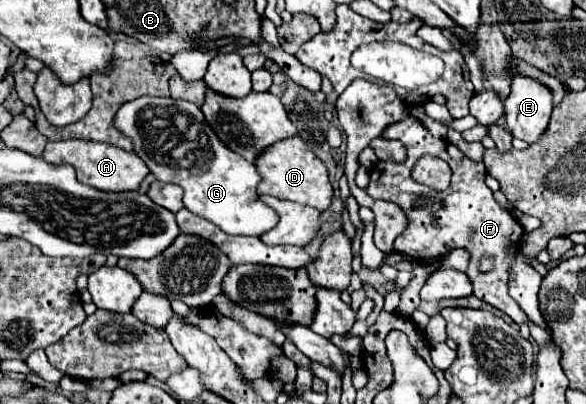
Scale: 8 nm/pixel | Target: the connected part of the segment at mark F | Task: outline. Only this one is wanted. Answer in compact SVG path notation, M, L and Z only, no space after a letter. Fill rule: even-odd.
M409 117L405 121L389 125L389 129L385 129L383 137L399 139L407 147L405 163L391 163L391 161L375 163L375 167L371 169L371 181L365 187L367 195L371 195L373 199L393 201L407 215L407 229L403 231L403 235L399 235L395 239L393 249L399 253L411 255L413 259L423 261L427 257L437 257L441 253L449 253L451 249L457 249L457 247L465 247L473 255L471 265L467 269L467 275L473 283L473 293L479 299L491 303L493 307L503 311L505 315L509 315L517 325L527 325L531 329L531 337L535 339L535 343L539 347L549 345L551 333L547 329L533 325L525 317L525 313L521 313L519 305L511 299L511 295L507 293L507 279L509 279L511 263L505 257L505 247L511 245L511 237L513 237L513 233L517 233L519 223L515 217L511 219L511 213L501 209L499 203L493 199L493 191L485 185L485 175L487 175L485 165L481 161L477 163L477 161L467 159L455 145L451 145L443 139L435 139L421 125L421 121L415 117ZM423 155L433 155L433 157L439 157L449 163L453 177L451 177L451 185L445 191L433 191L431 187L417 185L417 181L411 179L411 169L413 169L415 161ZM483 257L491 257L494 261L494 269L487 273L479 272L479 265L481 265Z

